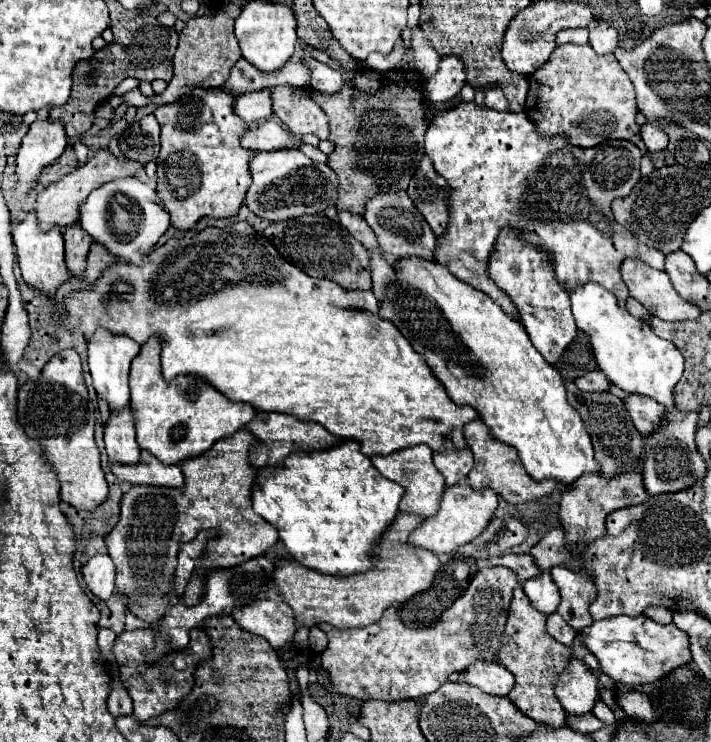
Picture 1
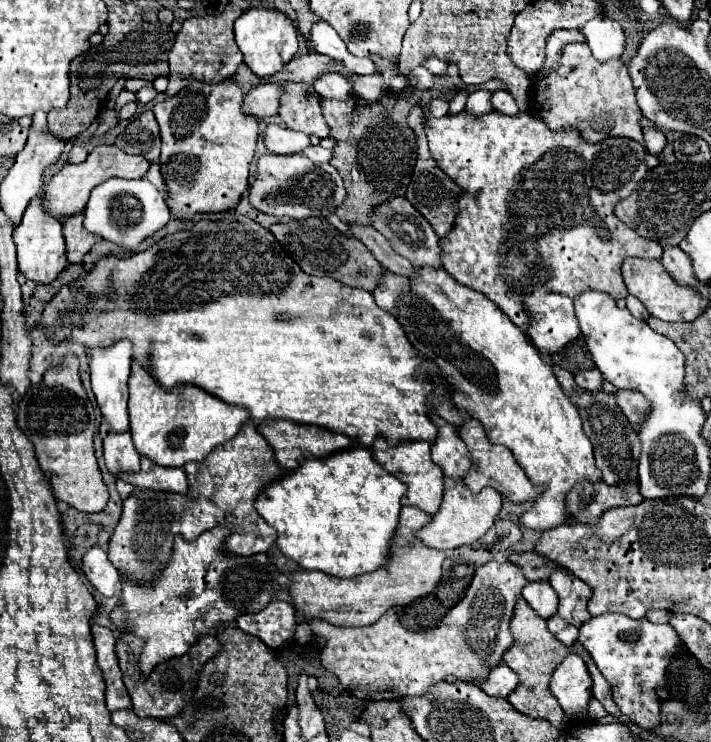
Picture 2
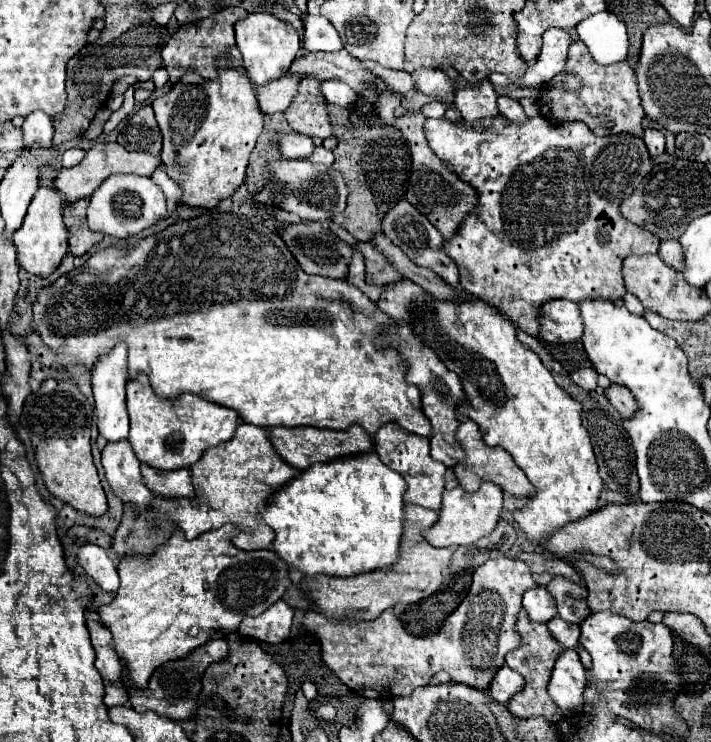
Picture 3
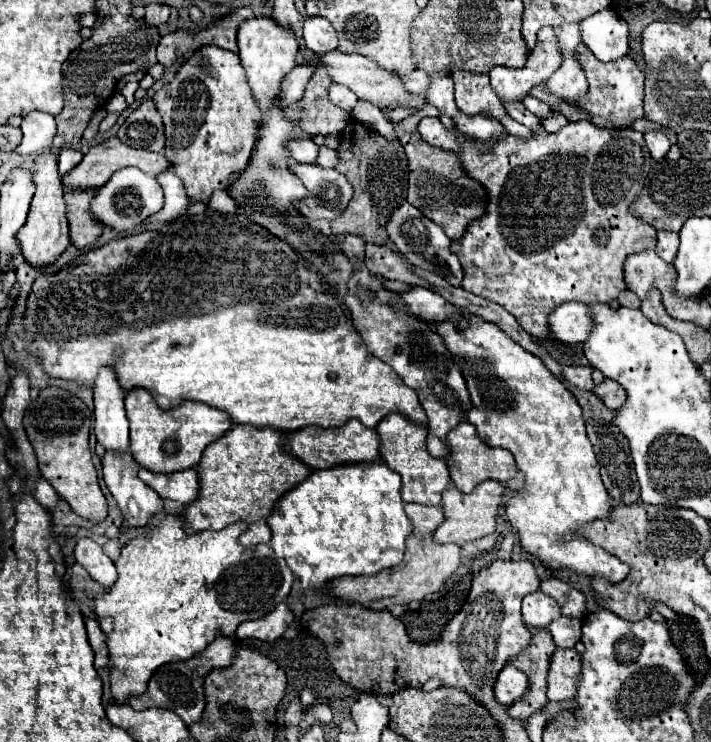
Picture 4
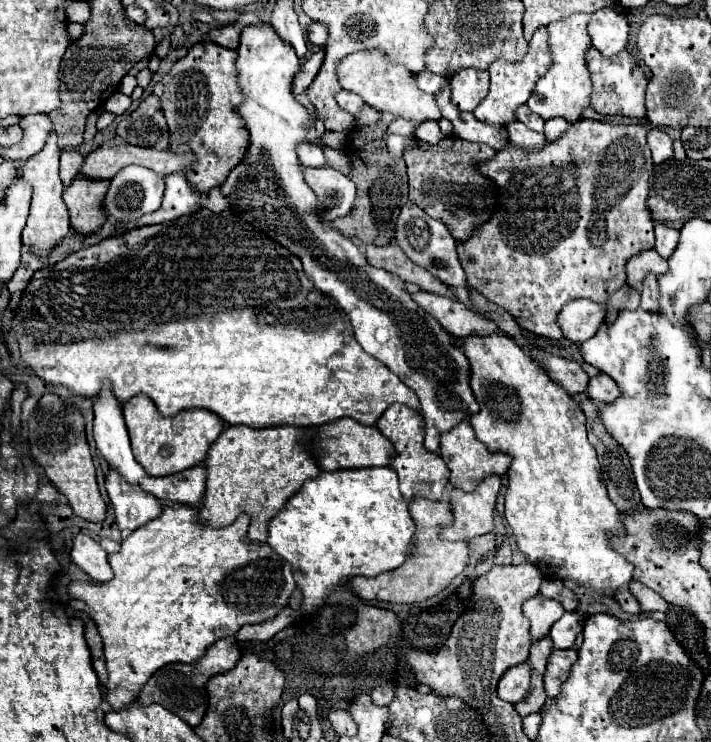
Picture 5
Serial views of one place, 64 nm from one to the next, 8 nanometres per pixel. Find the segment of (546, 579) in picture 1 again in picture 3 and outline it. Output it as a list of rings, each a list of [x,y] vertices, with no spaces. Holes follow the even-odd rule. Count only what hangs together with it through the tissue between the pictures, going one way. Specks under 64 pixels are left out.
[[[544,586],[532,588],[524,594],[524,602],[522,602],[524,610],[528,612],[528,618],[532,622],[542,622],[546,624],[548,620],[552,620],[554,616],[558,616],[556,610],[556,600],[546,592]]]

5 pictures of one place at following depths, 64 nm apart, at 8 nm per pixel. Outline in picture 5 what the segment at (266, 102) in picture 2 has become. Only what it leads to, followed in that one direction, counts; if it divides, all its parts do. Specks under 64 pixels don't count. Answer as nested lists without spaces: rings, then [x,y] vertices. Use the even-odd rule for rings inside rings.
[[[320,48],[320,50],[316,50],[316,52],[304,62],[304,66],[300,68],[300,72],[296,74],[296,84],[292,84],[292,90],[294,90],[296,94],[302,94],[302,92],[312,84],[312,80],[316,78],[322,62],[324,62],[324,50]]]

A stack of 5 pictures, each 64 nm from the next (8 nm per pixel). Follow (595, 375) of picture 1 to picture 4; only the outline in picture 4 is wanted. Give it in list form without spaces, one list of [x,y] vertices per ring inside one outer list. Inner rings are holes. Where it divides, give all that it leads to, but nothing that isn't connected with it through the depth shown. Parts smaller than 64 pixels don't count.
[[[562,366],[562,376],[568,384],[580,388],[580,390],[592,390],[592,368],[590,366]]]

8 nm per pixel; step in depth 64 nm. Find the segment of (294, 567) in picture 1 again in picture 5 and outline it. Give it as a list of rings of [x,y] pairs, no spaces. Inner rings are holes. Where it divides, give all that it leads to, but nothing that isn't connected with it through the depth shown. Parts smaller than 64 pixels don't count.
[[[412,498],[410,500],[410,514],[416,522],[416,534],[412,540],[410,556],[398,568],[396,572],[384,572],[384,576],[376,576],[372,580],[352,580],[350,590],[364,598],[364,600],[384,600],[384,602],[398,602],[398,604],[412,604],[422,602],[426,598],[436,596],[444,588],[450,586],[450,582],[462,574],[468,566],[470,548],[468,542],[448,542],[440,538],[440,530],[452,524],[452,504],[450,500],[428,500],[428,498]]]

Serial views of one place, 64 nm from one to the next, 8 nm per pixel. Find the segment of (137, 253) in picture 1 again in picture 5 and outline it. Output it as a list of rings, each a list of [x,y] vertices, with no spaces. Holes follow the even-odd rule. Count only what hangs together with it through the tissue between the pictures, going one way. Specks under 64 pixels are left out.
[[[126,166],[112,180],[104,204],[116,220],[134,220],[160,208],[164,176],[146,166]]]

